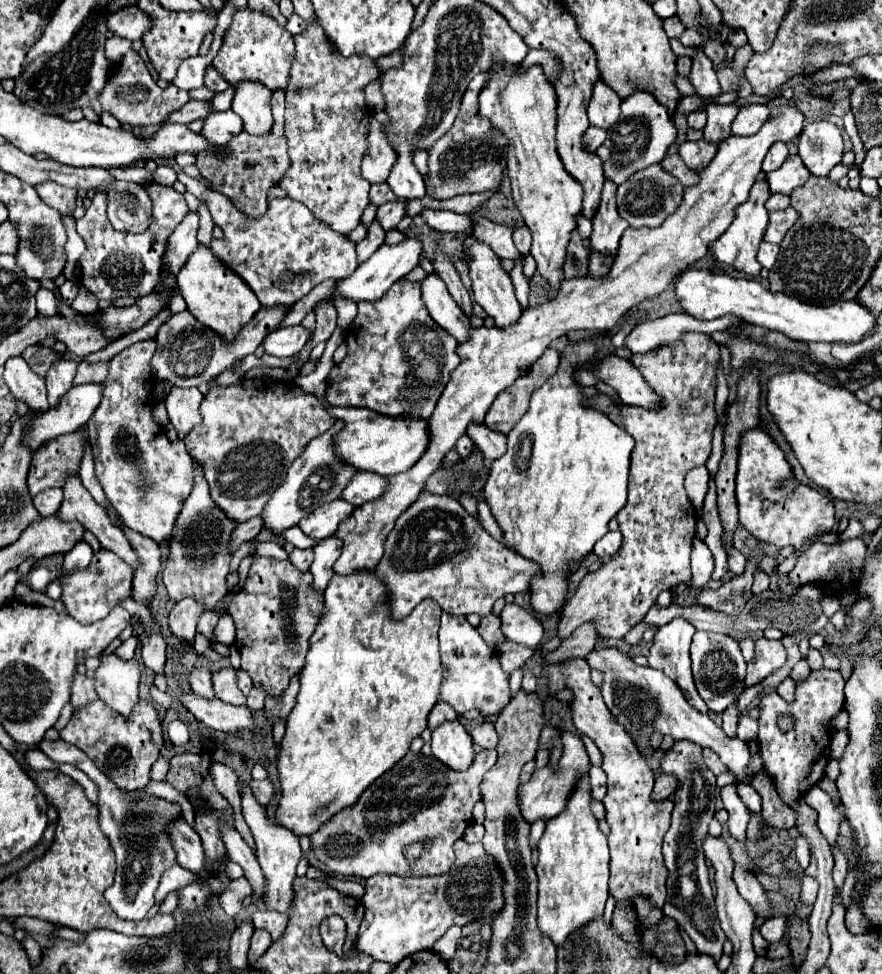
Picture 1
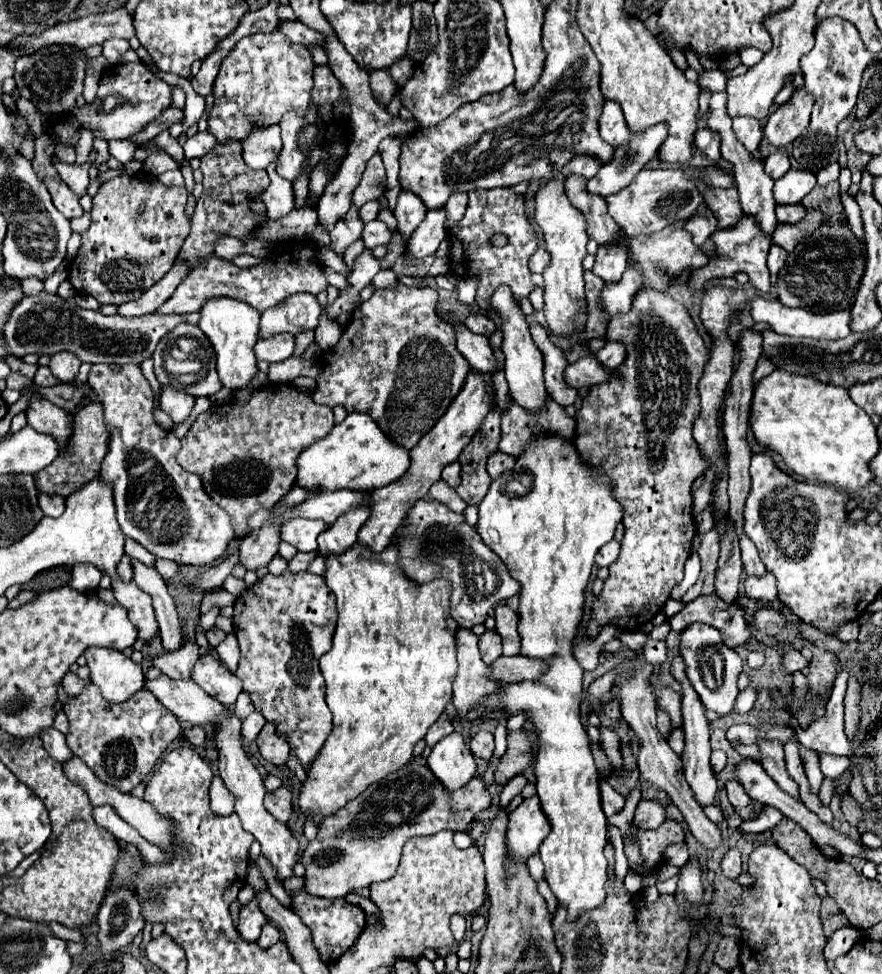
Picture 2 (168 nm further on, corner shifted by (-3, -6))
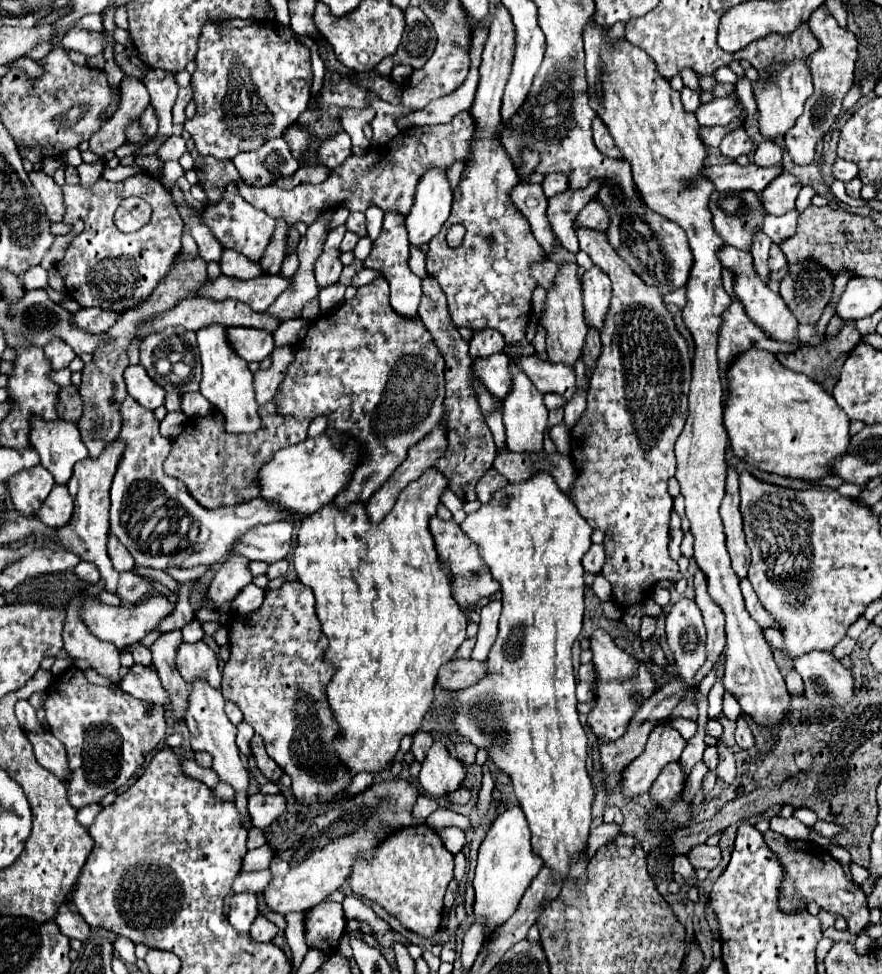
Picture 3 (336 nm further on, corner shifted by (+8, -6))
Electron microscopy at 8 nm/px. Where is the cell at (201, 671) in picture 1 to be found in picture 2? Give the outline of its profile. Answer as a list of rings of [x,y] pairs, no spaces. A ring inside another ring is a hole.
[[[186,643],[176,653],[162,653],[152,659],[152,665],[160,669],[170,679],[190,679],[190,671],[200,657],[200,647],[196,643]]]

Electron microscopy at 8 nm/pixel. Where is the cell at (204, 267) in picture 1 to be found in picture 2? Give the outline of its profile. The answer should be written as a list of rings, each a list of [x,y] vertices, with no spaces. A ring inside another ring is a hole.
[[[210,299],[204,303],[200,309],[202,317],[198,327],[206,333],[210,339],[214,353],[216,353],[216,369],[222,381],[222,387],[238,391],[248,387],[248,383],[256,377],[258,367],[256,367],[256,357],[254,357],[254,343],[258,339],[258,321],[260,313],[254,311],[248,303],[236,301],[236,299]]]

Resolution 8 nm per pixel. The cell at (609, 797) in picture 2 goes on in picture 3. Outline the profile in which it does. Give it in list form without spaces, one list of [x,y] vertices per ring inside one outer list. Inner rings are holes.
[[[605,805],[603,819],[605,819],[605,823],[623,823],[623,813],[615,805]]]

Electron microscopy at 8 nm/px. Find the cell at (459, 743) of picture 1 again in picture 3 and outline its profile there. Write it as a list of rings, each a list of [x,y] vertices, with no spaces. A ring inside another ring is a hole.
[[[435,741],[421,765],[419,783],[429,797],[441,797],[461,787],[465,779],[465,767],[459,759],[451,757],[443,741]]]

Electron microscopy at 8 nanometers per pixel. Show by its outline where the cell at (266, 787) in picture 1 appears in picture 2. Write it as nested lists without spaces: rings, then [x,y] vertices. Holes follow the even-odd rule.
[[[286,787],[266,793],[264,807],[270,815],[274,815],[274,819],[278,819],[280,823],[286,823],[292,815],[292,793]]]

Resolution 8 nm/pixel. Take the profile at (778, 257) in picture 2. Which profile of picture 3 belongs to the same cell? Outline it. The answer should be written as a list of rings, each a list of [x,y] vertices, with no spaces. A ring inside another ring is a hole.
[[[773,245],[771,251],[769,251],[769,269],[771,269],[771,271],[779,271],[779,269],[783,269],[785,265],[787,265],[787,259],[785,259],[783,251],[781,251],[777,245]]]

